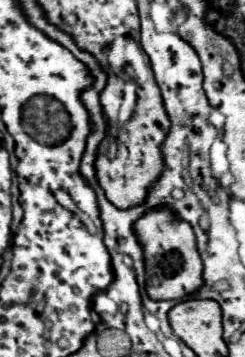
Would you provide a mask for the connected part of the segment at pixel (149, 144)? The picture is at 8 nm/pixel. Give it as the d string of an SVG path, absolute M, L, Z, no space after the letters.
M156 88L152 92L144 94L144 100L140 96L136 110L132 114L132 120L120 128L118 132L118 154L114 162L106 162L104 156L104 146L100 150L100 158L96 160L96 174L100 180L100 186L104 188L108 200L120 208L128 210L132 206L144 204L148 192L152 190L154 182L160 180L164 172L164 156L162 156L162 142L170 132L170 118L166 114L166 108L162 104L162 96L158 94Z

